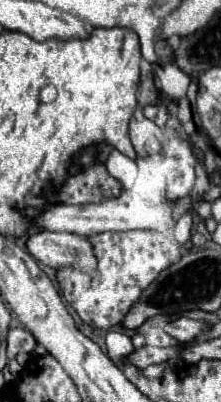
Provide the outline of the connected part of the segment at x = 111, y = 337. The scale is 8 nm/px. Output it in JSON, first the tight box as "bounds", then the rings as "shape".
{"bounds":[105,331,135,363],"shape":[[[109,331],[105,337],[105,343],[107,343],[107,355],[117,363],[121,363],[121,359],[135,349],[129,335],[117,333],[117,331]]]}

